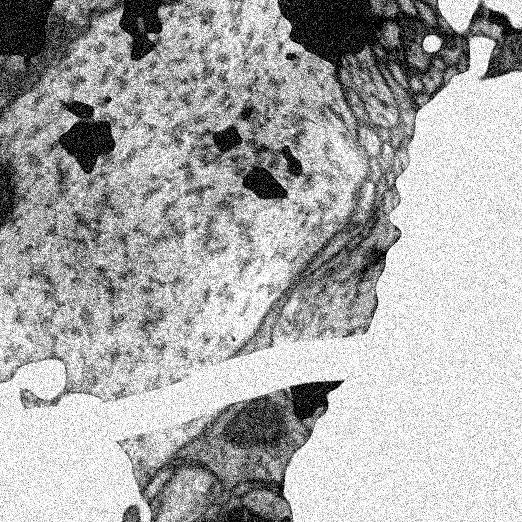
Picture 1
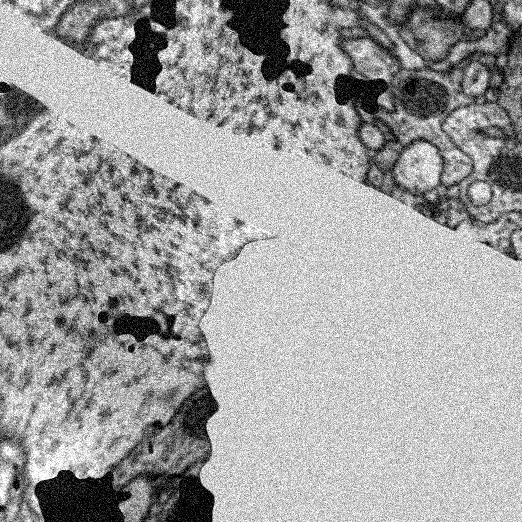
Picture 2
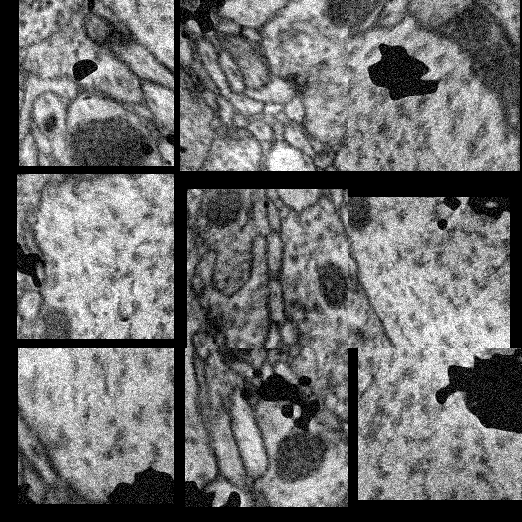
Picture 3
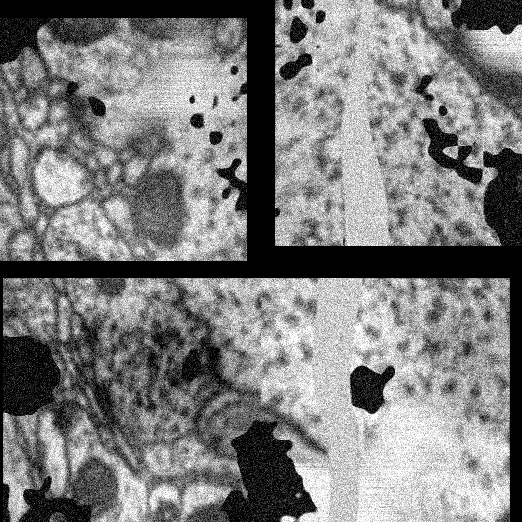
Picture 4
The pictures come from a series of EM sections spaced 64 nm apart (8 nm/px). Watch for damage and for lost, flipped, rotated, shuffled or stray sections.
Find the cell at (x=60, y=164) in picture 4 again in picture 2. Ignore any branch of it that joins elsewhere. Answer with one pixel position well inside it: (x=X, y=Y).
(x=420, y=168)

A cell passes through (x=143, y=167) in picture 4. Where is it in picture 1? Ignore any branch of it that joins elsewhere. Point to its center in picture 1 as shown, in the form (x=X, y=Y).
(x=369, y=140)

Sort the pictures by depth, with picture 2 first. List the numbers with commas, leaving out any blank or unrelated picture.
2, 1, 3, 4

